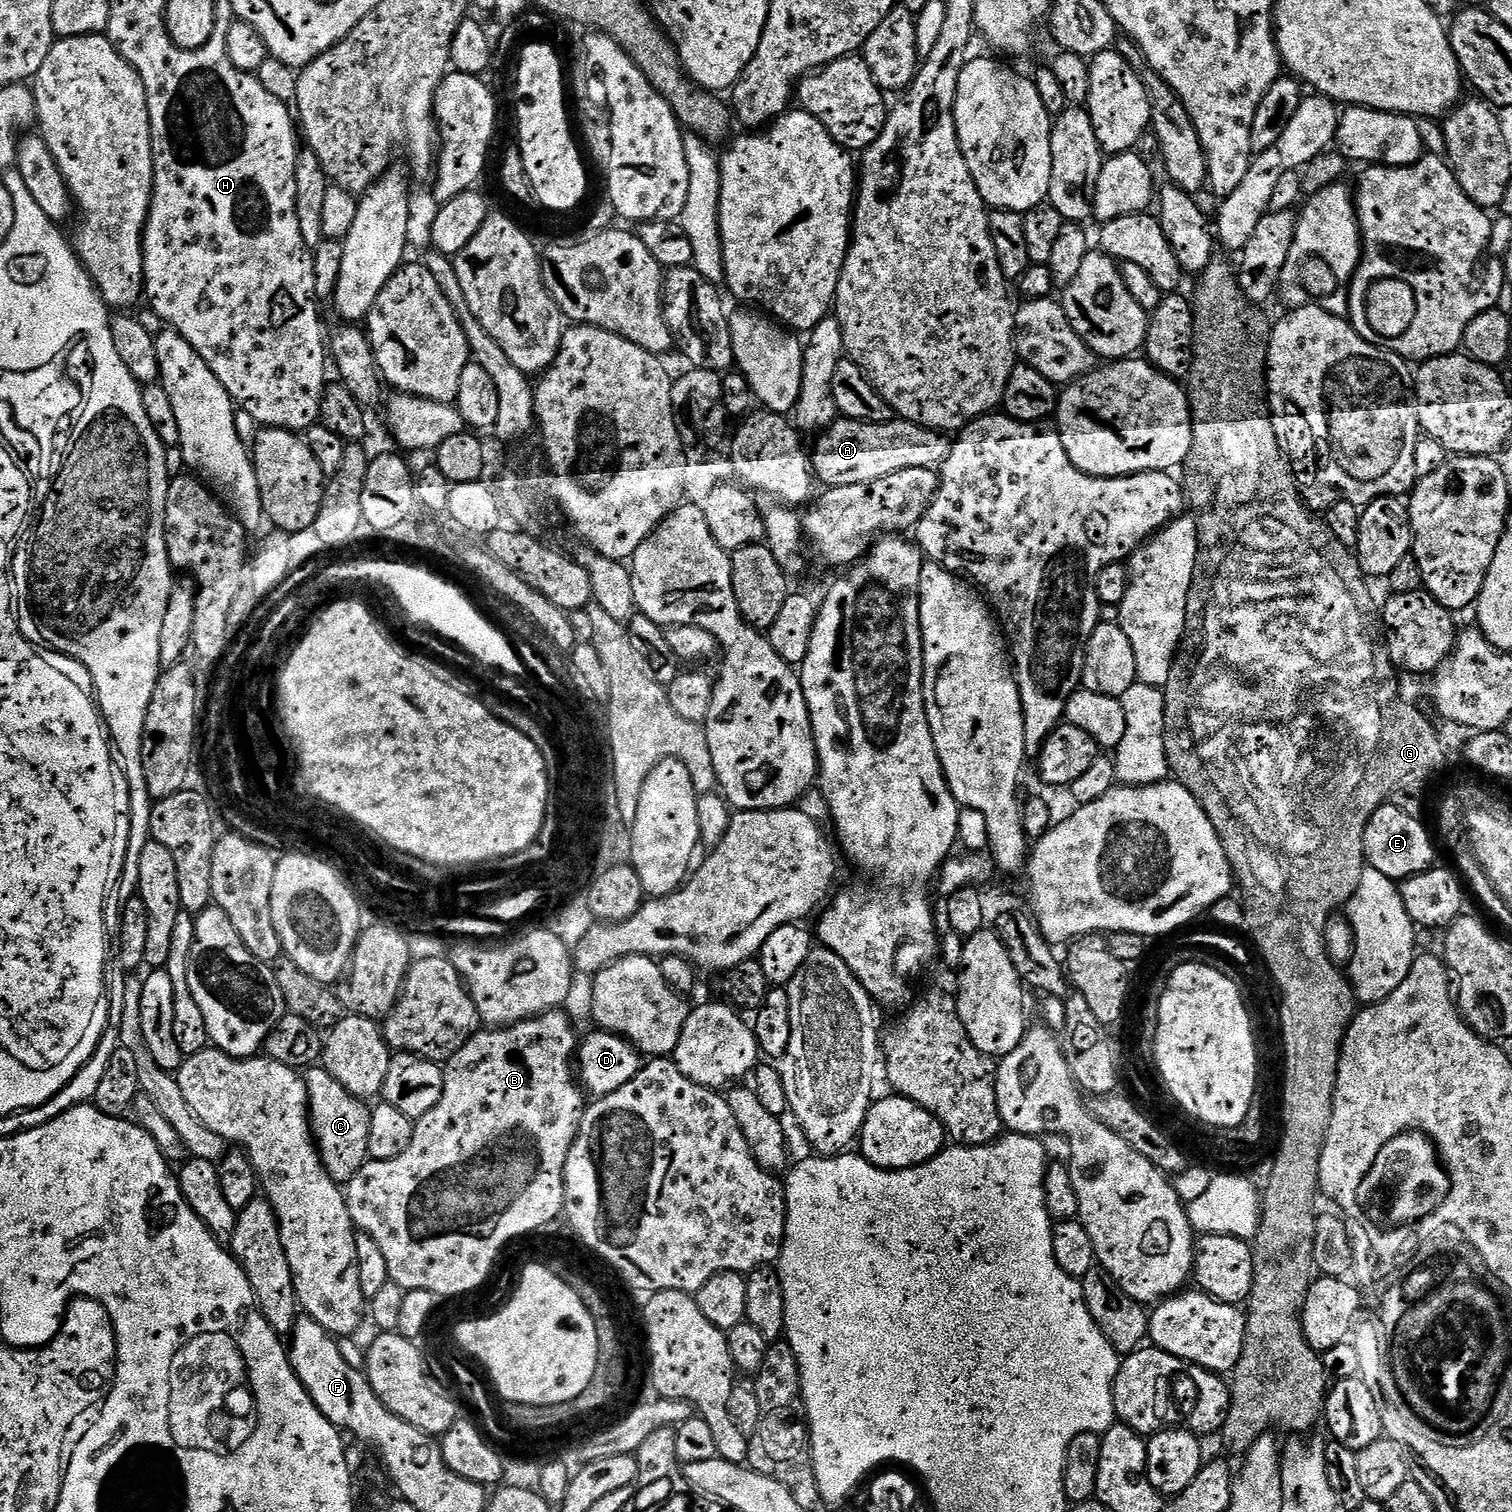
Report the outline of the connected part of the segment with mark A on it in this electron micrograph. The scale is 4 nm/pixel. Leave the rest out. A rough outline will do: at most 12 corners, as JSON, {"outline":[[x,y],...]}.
{"outline":[[837,418],[815,438],[824,488],[939,469],[949,437]]}

